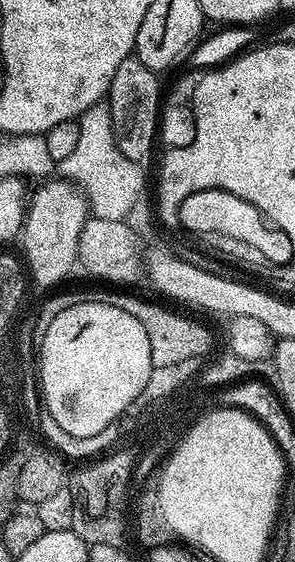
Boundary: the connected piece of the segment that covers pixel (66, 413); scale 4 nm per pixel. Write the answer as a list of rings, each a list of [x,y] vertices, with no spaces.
[[[88,299],[85,303],[77,303],[77,307],[61,311],[61,315],[49,323],[49,331],[41,334],[37,345],[37,381],[41,386],[42,404],[45,412],[57,419],[61,431],[70,437],[97,435],[105,431],[105,427],[116,424],[126,408],[144,390],[152,368],[145,327],[141,327],[133,315],[120,311],[105,299]]]

